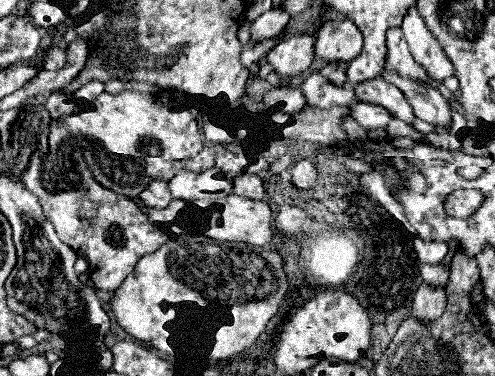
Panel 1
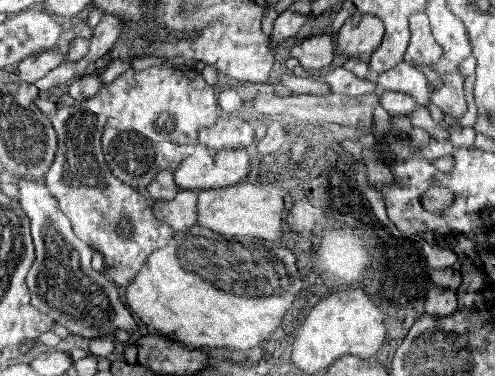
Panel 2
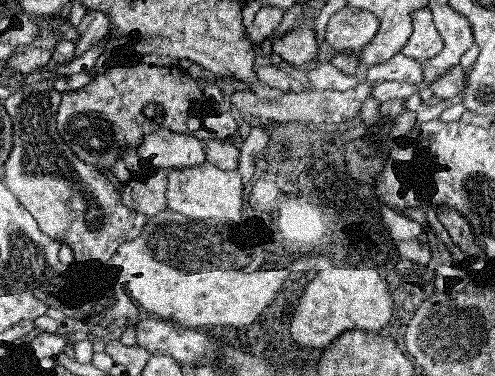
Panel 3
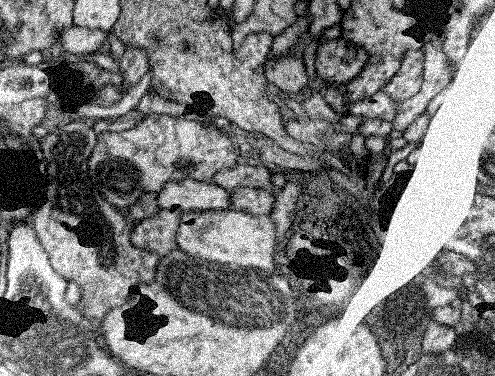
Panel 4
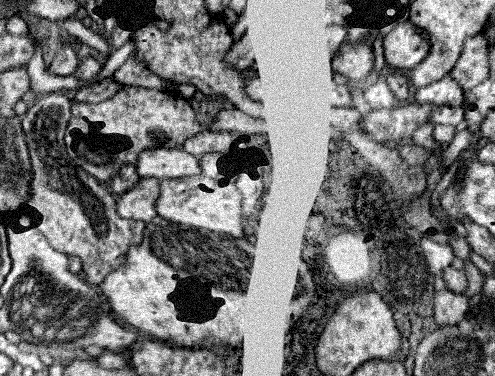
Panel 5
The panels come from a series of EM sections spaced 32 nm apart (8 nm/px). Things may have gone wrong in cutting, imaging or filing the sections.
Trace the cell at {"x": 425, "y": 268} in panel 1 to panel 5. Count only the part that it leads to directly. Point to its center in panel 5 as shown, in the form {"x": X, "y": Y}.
{"x": 456, "y": 281}

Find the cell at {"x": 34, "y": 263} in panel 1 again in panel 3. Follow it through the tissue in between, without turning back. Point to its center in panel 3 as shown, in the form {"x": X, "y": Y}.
{"x": 27, "y": 278}

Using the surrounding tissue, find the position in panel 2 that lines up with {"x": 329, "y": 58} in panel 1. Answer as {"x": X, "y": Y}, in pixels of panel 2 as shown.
{"x": 351, "y": 53}

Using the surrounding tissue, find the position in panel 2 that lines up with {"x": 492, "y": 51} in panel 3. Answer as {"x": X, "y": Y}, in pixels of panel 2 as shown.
{"x": 489, "y": 62}

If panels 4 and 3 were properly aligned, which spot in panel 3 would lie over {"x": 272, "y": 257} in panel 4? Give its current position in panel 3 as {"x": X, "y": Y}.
{"x": 236, "y": 208}

